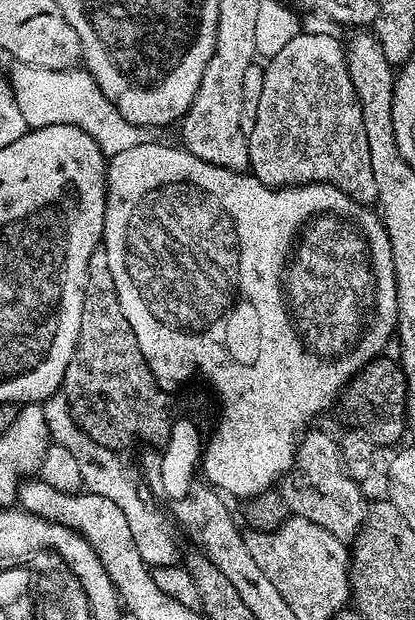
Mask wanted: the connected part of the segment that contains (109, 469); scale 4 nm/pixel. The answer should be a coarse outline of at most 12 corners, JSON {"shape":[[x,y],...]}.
{"shape":[[64,395],[43,402],[52,444],[77,460],[81,484],[115,499],[150,567],[172,565],[177,541],[112,449],[76,423]]}

